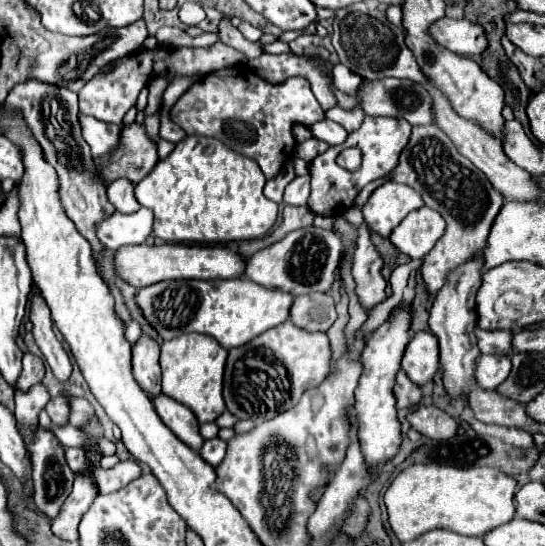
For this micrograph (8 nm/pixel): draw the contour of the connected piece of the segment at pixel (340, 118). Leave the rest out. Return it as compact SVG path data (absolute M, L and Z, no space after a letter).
M357 105L357 109L353 109L353 111L345 111L341 107L333 107L333 109L325 111L325 117L331 119L331 121L337 121L339 125L343 125L351 133L361 125L365 113L361 111L361 105Z

